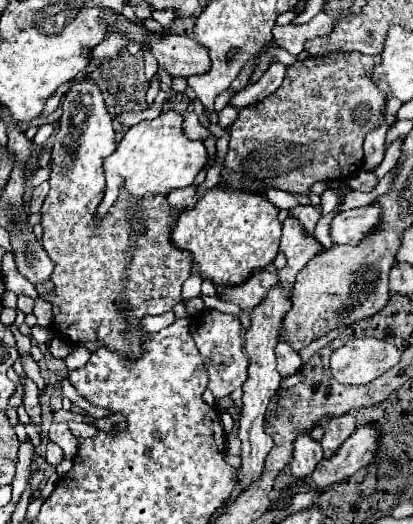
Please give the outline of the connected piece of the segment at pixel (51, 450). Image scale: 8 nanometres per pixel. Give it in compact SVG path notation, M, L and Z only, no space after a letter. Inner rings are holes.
M48 441L48 451L46 451L46 461L48 461L50 465L58 465L62 457L64 457L64 453L62 453L62 449L60 449L60 447L56 445L56 443L52 443L52 441Z

